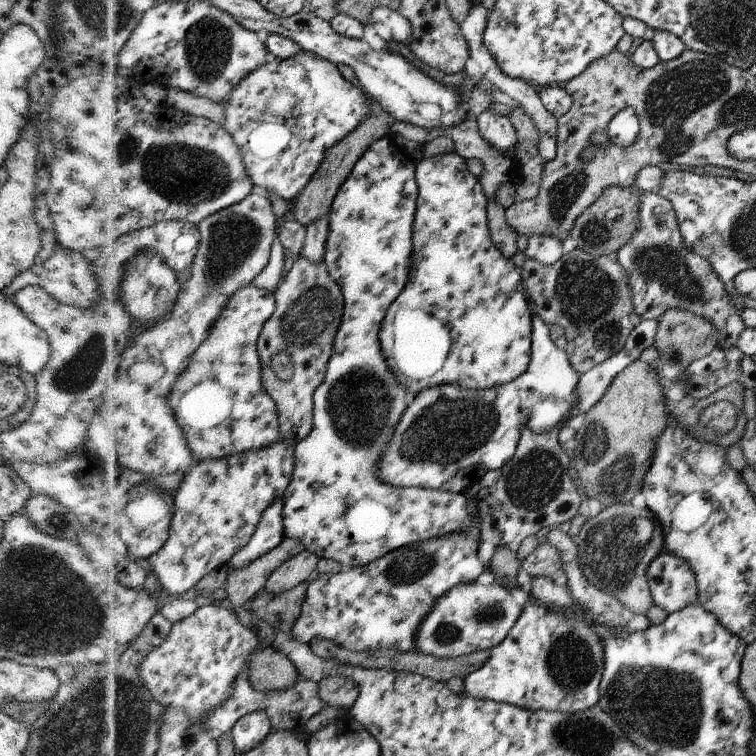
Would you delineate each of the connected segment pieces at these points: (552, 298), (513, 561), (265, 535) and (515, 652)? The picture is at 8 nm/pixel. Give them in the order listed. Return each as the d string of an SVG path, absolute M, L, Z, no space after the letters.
M575 249L552 265L544 265L534 258L529 258L523 265L522 274L530 300L536 309L536 315L548 326L557 325L565 331L565 338L568 340L566 355L569 356L574 370L580 375L589 373L594 366L601 365L602 362L625 349L630 334L643 321L633 306L633 295L630 290L632 276L622 268L616 253L598 257L587 254L584 250Z
M498 546L489 562L489 571L496 576L495 583L500 586L510 586L510 590L519 588L516 581L521 568L521 561L516 552L508 546Z
M280 498L280 500L274 500L274 504L266 510L252 540L242 550L238 550L238 554L228 562L228 565L232 569L246 568L254 560L266 556L281 546L286 538L285 498Z
M529 593L526 596L530 600L505 641L490 648L488 660L479 670L463 679L465 694L471 698L504 702L530 710L577 713L598 705L601 701L601 678L605 670L605 647L602 646L602 638L592 630L591 622L584 615L542 606L534 596Z

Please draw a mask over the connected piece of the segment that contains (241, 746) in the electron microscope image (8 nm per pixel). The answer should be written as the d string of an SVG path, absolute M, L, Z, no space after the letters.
M258 710L258 712L242 718L231 734L238 746L236 748L238 754L246 754L246 752L252 752L254 748L258 748L262 742L266 742L266 738L270 738L272 732L273 722L270 720L268 712Z

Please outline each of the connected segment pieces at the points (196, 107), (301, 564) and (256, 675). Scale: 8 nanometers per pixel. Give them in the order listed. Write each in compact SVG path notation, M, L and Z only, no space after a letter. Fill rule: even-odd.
M166 88L168 91L168 104L184 110L192 116L200 116L210 118L218 124L224 125L224 104L218 104L206 96L198 96L194 92L182 90L182 88Z
M308 550L302 552L299 556L288 560L272 574L266 592L281 596L296 586L304 585L318 574L320 562L322 559L318 554Z
M260 645L252 654L252 687L260 692L288 690L300 682L298 666L280 650Z

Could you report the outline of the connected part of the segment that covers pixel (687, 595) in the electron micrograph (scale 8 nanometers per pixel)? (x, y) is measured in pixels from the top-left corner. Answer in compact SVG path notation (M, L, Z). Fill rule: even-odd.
M665 550L653 562L648 570L649 587L653 590L654 604L668 614L685 609L689 604L697 602L700 592L697 590L697 578L689 562L680 556L668 554Z

